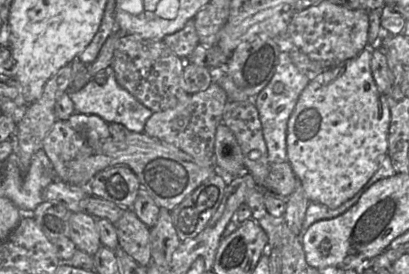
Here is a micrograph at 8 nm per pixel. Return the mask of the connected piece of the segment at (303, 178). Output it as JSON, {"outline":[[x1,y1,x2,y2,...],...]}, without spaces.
{"outline":[[368,46,356,57,327,68,300,94,289,118,287,161,310,202,336,209,379,169,388,152,390,109,371,72]]}

